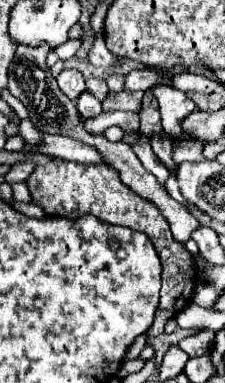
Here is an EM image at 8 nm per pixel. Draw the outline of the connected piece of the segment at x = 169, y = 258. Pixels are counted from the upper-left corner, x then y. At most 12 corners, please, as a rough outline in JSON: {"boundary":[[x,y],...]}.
{"boundary":[[57,159],[27,179],[49,215],[139,229],[163,263],[147,337],[191,303],[197,267],[159,207],[107,165]]}

